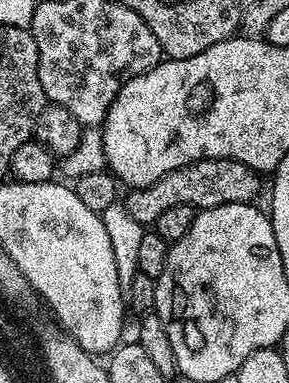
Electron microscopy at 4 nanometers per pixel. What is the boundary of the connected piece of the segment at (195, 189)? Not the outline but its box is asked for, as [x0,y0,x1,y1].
[123,159,262,225]

